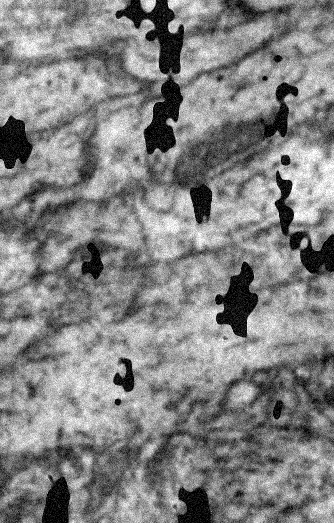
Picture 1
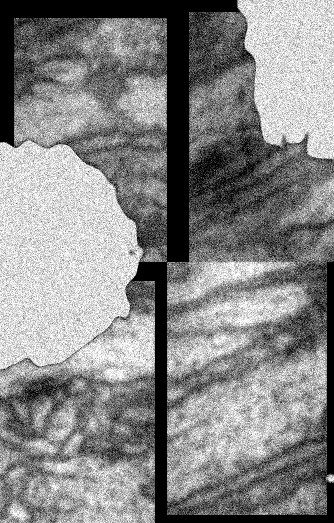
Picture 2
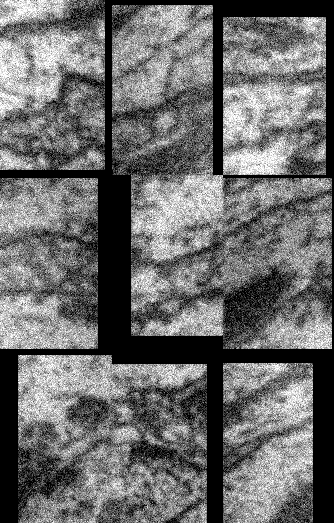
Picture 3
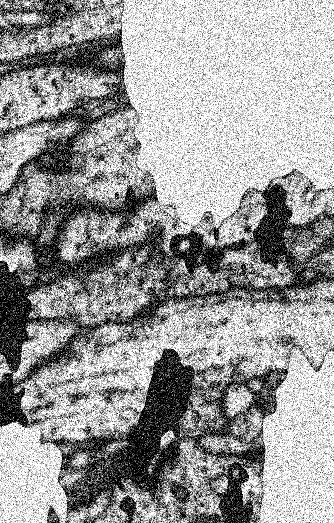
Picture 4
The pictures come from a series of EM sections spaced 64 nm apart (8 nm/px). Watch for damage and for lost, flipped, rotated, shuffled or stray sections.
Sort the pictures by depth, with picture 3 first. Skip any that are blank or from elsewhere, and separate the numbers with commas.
3, 1, 4, 2

